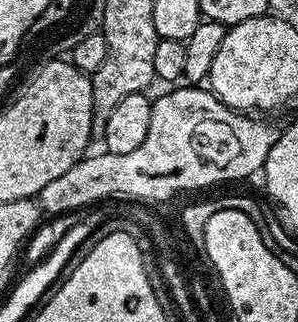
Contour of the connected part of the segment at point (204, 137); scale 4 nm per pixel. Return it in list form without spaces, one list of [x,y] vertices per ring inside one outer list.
[[[174,87],[171,89],[174,89],[171,91],[171,93],[166,93],[163,95],[163,97],[154,97],[152,101],[152,123],[148,123],[148,136],[144,138],[144,143],[140,147],[136,147],[136,151],[128,151],[128,155],[112,155],[111,153],[105,152],[105,151],[99,151],[98,154],[95,155],[95,157],[90,157],[91,155],[83,156],[82,160],[77,161],[76,164],[74,164],[72,167],[68,167],[68,171],[64,171],[64,175],[60,175],[60,179],[52,179],[52,183],[48,183],[48,187],[44,187],[43,189],[38,192],[37,200],[40,202],[41,208],[43,210],[46,209],[50,213],[70,213],[73,211],[73,209],[82,209],[85,207],[85,205],[88,205],[87,207],[93,206],[95,203],[102,203],[105,202],[107,199],[114,199],[110,197],[143,197],[144,200],[146,200],[146,203],[152,203],[148,201],[166,201],[169,199],[169,197],[174,197],[177,195],[177,193],[182,193],[185,191],[185,189],[206,189],[209,187],[209,185],[218,185],[221,183],[221,181],[242,181],[245,179],[245,177],[250,177],[253,175],[254,172],[261,170],[263,166],[265,166],[266,160],[268,159],[268,151],[272,151],[272,147],[276,143],[276,139],[278,138],[280,129],[279,126],[269,125],[266,121],[261,121],[261,116],[258,115],[247,115],[245,112],[233,109],[232,107],[228,107],[223,101],[218,98],[215,93],[213,93],[209,88],[206,87],[186,87],[190,89],[178,89],[182,87]]]

